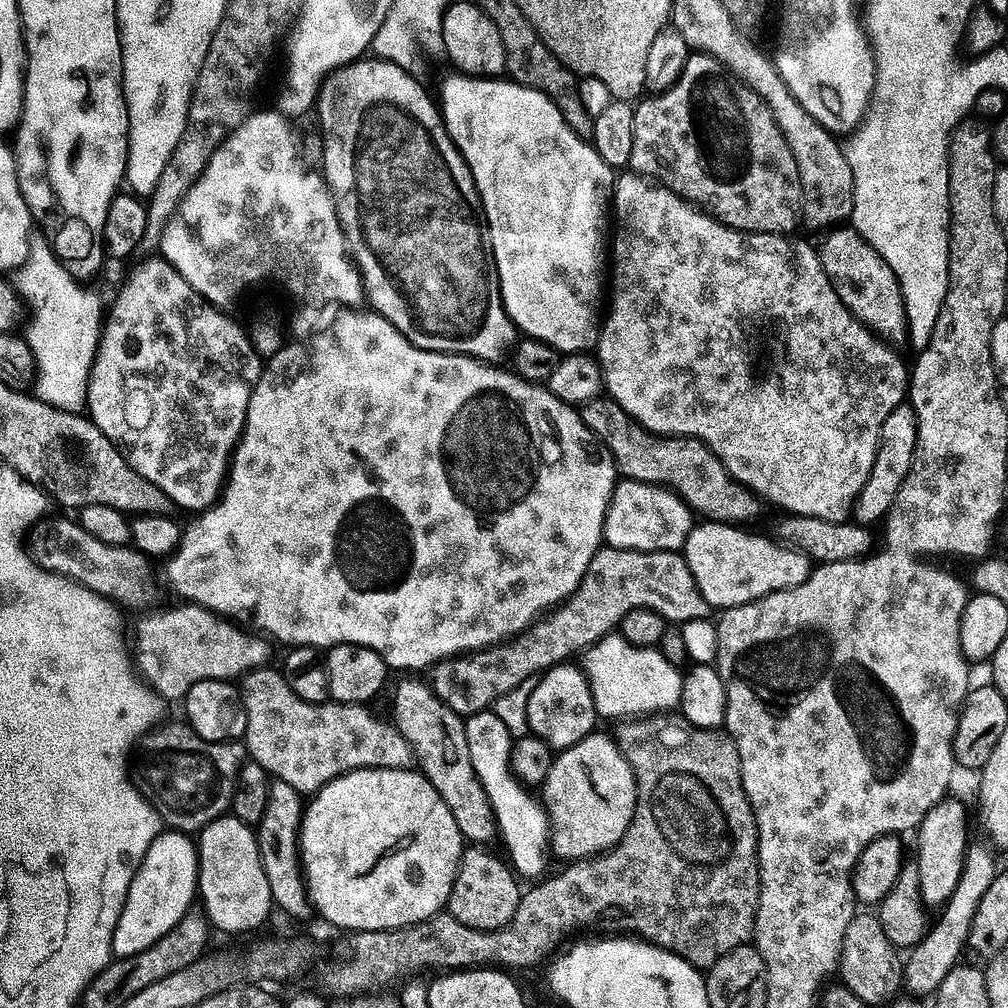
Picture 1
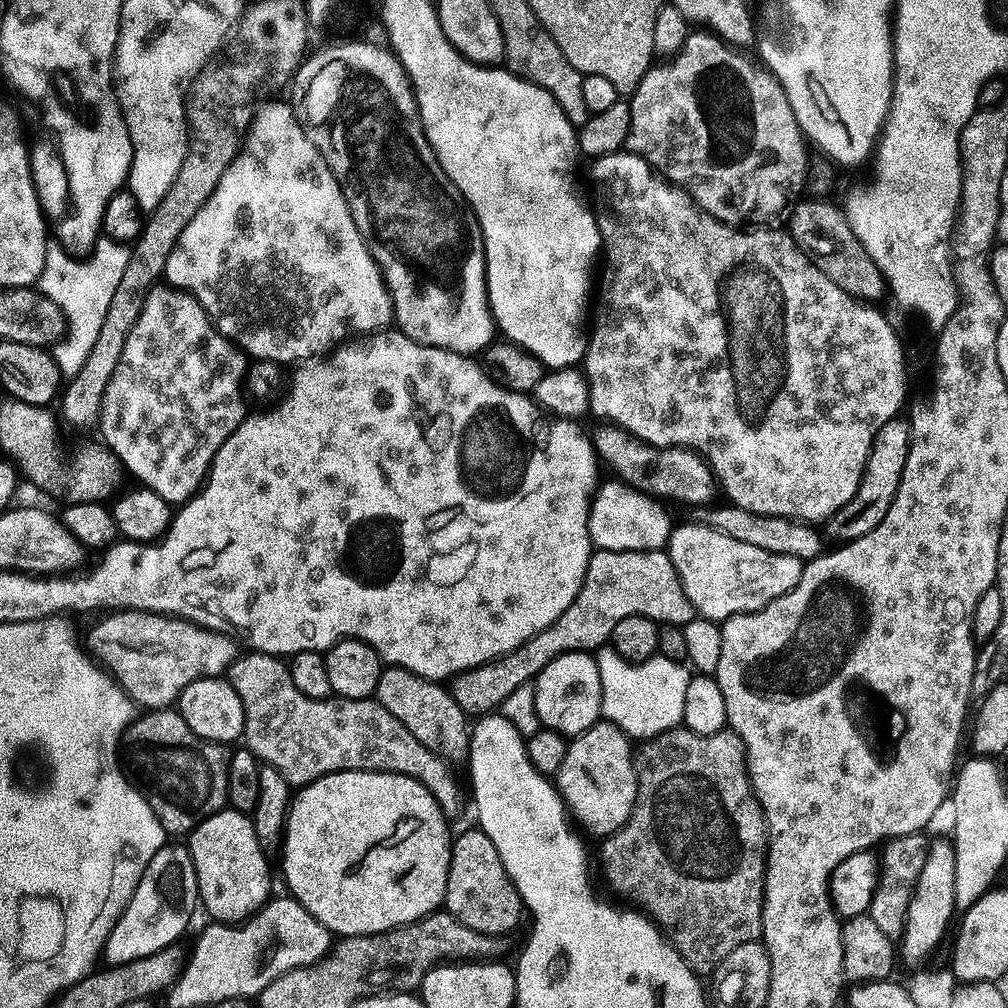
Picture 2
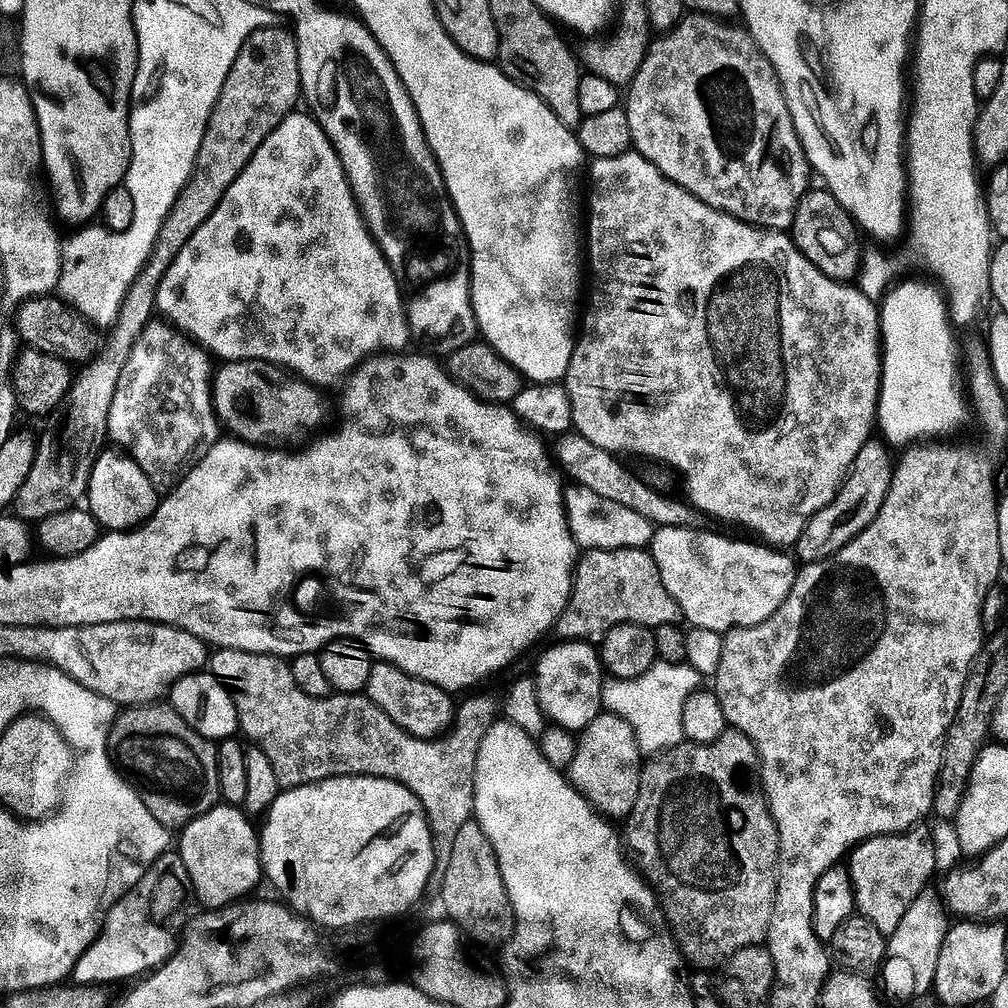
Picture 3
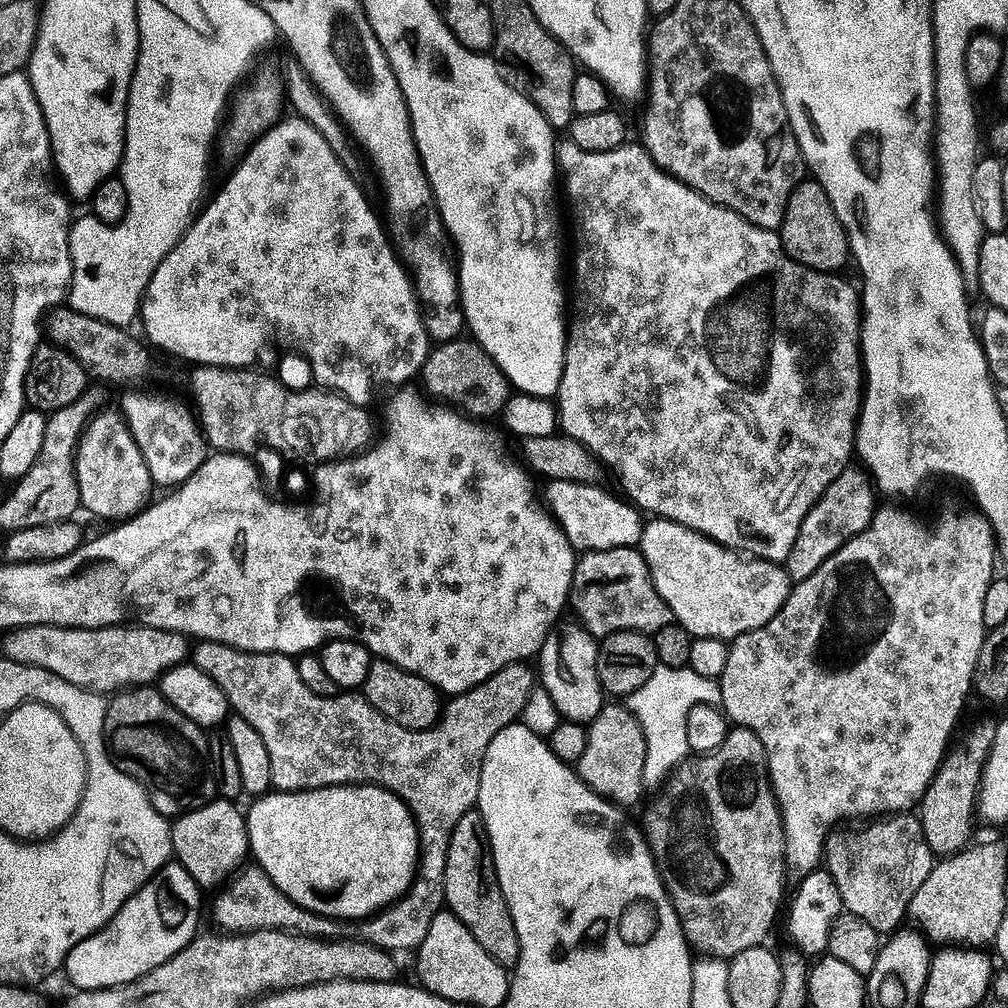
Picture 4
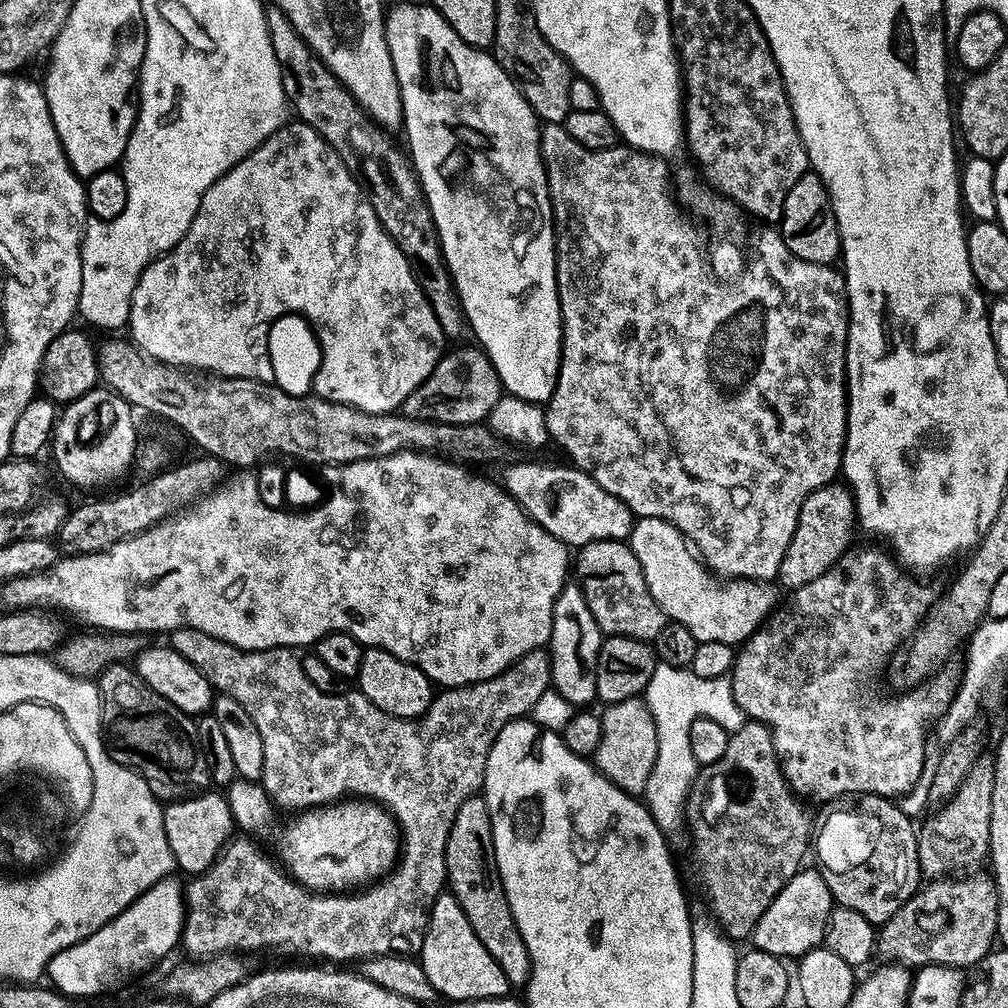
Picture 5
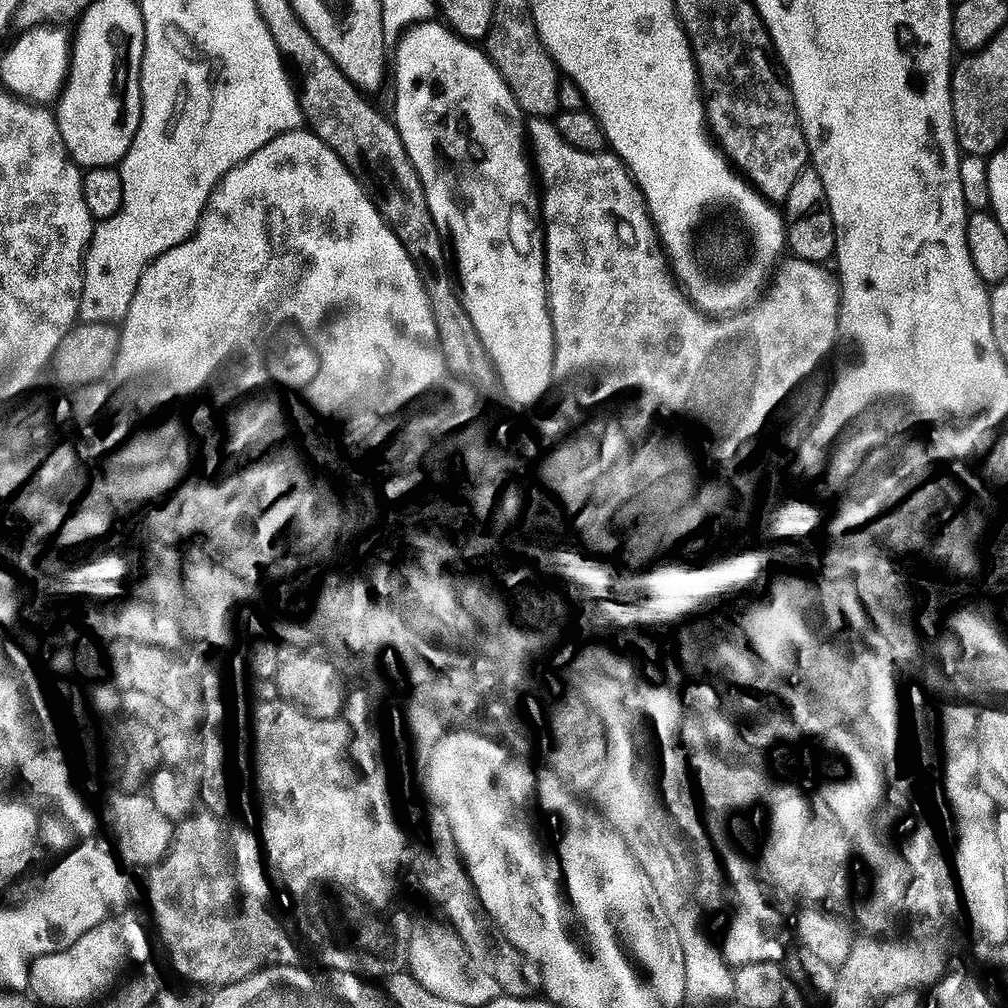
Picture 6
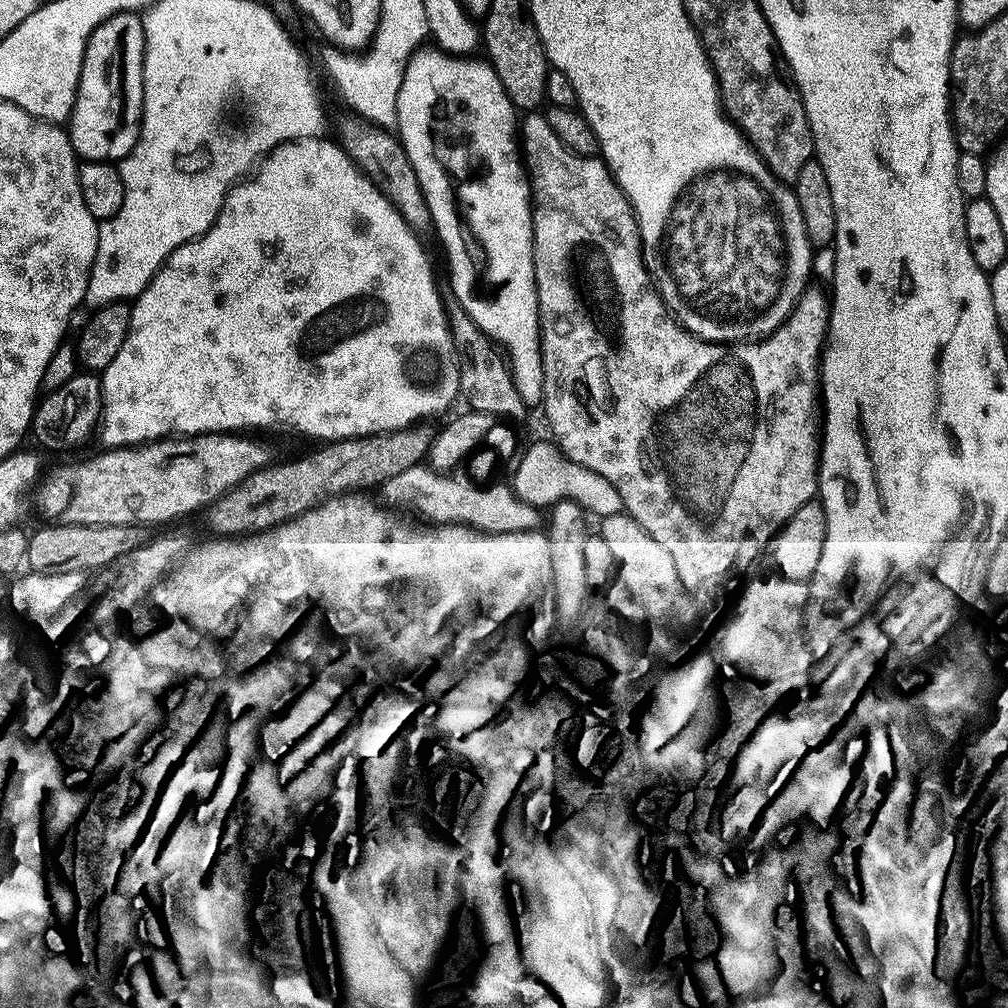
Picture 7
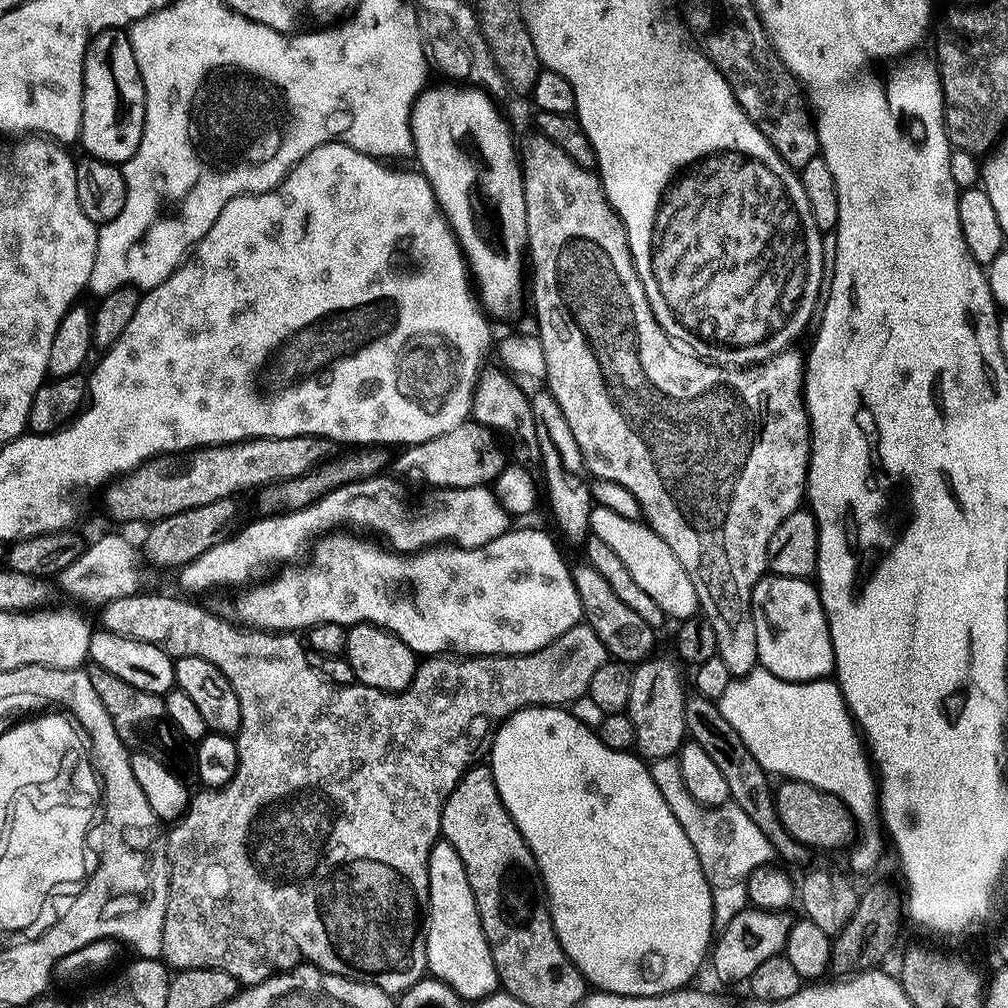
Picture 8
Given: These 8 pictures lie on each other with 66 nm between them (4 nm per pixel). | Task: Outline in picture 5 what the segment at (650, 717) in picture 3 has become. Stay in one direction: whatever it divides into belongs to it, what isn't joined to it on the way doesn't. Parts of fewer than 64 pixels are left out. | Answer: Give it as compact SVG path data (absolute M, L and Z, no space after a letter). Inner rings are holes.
M664 664L657 665L644 701L658 726L659 756L642 798L655 818L655 824L669 840L669 847L680 854L690 846L687 806L691 791L700 776L700 765L694 758L690 745L691 727L697 720L708 717L731 734L744 728L748 719L734 698L733 684L729 677L706 679L691 669Z

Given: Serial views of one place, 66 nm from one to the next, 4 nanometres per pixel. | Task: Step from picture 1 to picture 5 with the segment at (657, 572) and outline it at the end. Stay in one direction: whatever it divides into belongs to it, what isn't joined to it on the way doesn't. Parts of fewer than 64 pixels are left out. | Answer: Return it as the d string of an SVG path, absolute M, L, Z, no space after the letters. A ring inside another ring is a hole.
M596 540L590 546L579 549L580 561L575 561L574 572L581 576L584 597L588 603L590 614L600 627L605 637L625 636L635 640L654 642L662 630L670 623L667 614L658 606L657 600L650 594L646 585L646 574L642 570L642 562L638 560L627 543L618 540Z

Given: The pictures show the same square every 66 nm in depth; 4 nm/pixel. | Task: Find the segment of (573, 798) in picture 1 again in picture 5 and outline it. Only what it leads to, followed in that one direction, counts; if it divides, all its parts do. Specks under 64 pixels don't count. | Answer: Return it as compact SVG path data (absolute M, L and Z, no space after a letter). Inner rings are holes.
M643 699L627 700L605 707L602 712L602 738L594 763L600 773L626 794L643 797L646 784L659 756L658 726Z

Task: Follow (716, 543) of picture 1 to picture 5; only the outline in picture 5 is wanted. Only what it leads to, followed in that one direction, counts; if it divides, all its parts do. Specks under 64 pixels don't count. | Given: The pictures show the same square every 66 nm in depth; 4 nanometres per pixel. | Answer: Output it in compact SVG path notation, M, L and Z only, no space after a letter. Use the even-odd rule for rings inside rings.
M658 518L639 519L630 537L632 552L642 562L642 570L646 574L646 585L650 594L657 600L658 606L667 614L669 621L686 626L690 634L702 644L724 643L735 649L743 646L753 634L764 627L766 621L777 611L775 583L763 580L741 580L739 578L721 578L713 574L702 563L701 557L694 551L693 545L679 532L674 525Z

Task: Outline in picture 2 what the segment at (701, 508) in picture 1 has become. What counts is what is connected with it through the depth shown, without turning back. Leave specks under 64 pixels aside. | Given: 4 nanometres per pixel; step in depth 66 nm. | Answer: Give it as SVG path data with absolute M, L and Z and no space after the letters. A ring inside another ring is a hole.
M600 426L600 429L597 430L596 436L594 432L594 443L596 445L596 454L597 457L606 465L608 463L608 468L612 472L616 472L616 476L620 480L625 480L627 487L634 492L641 492L643 496L650 496L655 498L660 502L668 502L664 500L677 500L680 504L692 504L691 506L708 506L713 503L712 495L715 492L718 492L718 481L715 476L712 475L712 470L709 468L708 463L698 452L691 451L686 448L655 448L652 444L643 444L640 440L636 440L629 432L623 432L622 429L615 426Z

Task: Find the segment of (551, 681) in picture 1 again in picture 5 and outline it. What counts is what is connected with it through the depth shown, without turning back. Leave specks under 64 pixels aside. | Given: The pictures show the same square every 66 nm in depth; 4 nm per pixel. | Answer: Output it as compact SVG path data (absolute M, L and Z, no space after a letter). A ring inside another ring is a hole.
M568 583L555 606L548 653L552 657L553 687L575 708L586 708L597 701L597 662L603 641L603 632L590 614L583 587Z

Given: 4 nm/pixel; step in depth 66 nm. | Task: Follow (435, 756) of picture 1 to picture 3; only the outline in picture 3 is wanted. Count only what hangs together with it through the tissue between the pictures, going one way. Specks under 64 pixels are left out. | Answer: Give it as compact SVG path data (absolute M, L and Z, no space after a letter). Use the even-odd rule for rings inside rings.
M373 663L366 695L395 724L402 726L402 730L406 730L411 736L416 736L420 740L441 739L456 723L458 704L457 701L452 701L455 700L453 693L444 692L438 686L434 686L422 678L406 674L406 670L393 664Z

